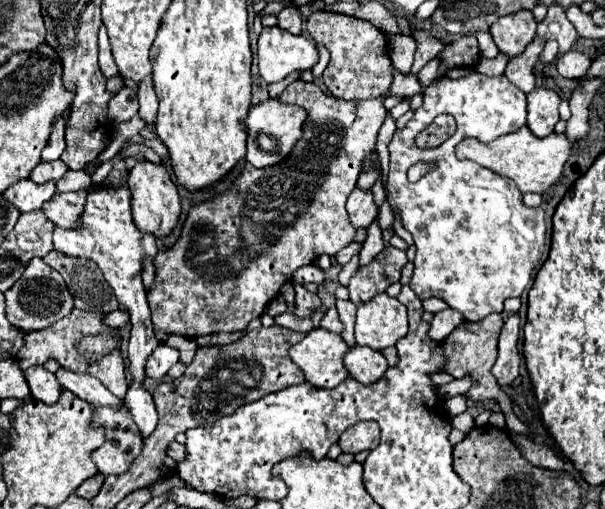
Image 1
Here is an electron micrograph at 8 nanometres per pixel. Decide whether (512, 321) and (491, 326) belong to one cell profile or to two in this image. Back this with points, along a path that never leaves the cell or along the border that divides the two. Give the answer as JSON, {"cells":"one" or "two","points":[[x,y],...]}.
{"cells":"two","points":[[501,387],[499,386],[499,384],[497,384],[497,379],[493,376],[492,367],[495,365],[496,357],[498,356],[498,339],[504,321]]}

